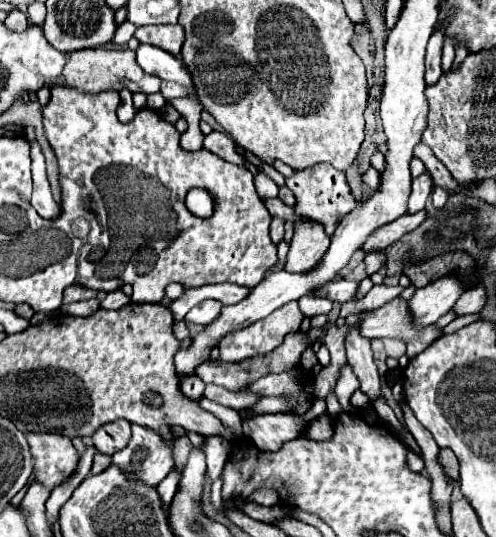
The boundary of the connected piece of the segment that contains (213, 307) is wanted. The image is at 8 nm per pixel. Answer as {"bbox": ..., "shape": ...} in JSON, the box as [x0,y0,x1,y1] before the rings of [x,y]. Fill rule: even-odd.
{"bbox":[186,300,222,326],"shape":[[[204,300],[204,302],[200,302],[198,306],[194,306],[194,308],[186,314],[186,322],[194,322],[194,324],[206,326],[206,324],[210,324],[212,320],[218,318],[220,308],[222,308],[222,304],[220,304],[218,300]]]}

